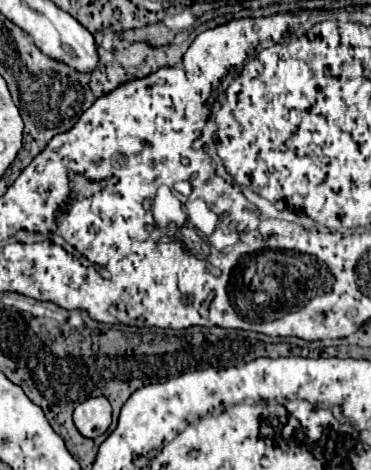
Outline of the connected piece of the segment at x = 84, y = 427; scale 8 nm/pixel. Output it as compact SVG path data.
M104 396L88 398L74 410L74 424L86 438L102 436L110 428L110 422L112 422L112 406Z

